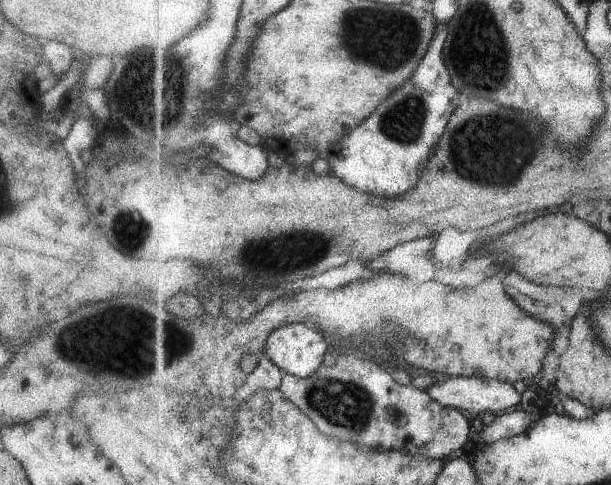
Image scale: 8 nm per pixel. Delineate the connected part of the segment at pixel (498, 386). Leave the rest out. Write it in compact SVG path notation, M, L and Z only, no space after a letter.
M450 377L444 382L434 383L427 391L442 406L464 410L463 412L469 416L481 416L484 412L506 412L510 408L516 408L522 400L522 394L512 383L488 377Z

